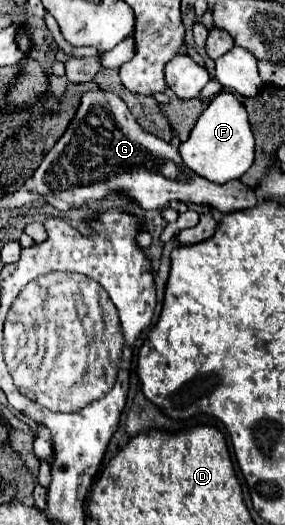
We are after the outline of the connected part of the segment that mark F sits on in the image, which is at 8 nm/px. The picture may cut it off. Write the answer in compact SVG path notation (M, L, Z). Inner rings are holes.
M221 91L211 99L209 107L199 117L189 139L181 143L179 151L187 167L213 183L223 185L227 181L239 179L253 163L253 133L249 129L245 107L231 93Z

